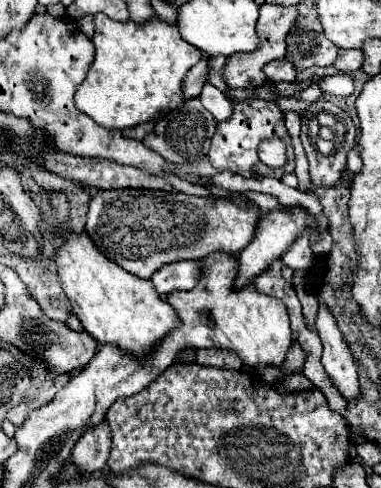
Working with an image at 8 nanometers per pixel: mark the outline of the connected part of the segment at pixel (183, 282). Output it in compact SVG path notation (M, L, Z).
M177 261L177 263L169 263L157 269L151 275L151 283L159 295L167 295L175 289L181 289L181 291L193 289L197 275L199 275L197 261Z

